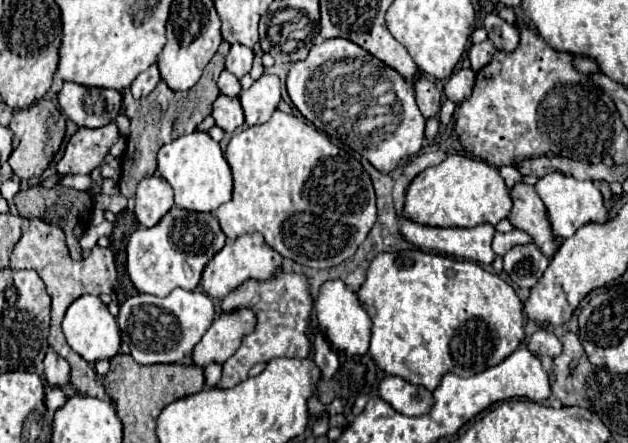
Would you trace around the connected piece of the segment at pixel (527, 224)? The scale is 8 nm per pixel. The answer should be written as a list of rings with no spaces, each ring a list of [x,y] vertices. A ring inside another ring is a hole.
[[[516,183],[516,187],[510,191],[510,195],[514,201],[512,215],[508,217],[510,223],[516,229],[522,229],[528,235],[532,235],[534,245],[538,245],[538,249],[548,259],[552,259],[552,255],[556,253],[556,249],[560,247],[562,241],[552,233],[546,205],[542,203],[542,199],[538,197],[538,193],[534,191],[532,185]]]

